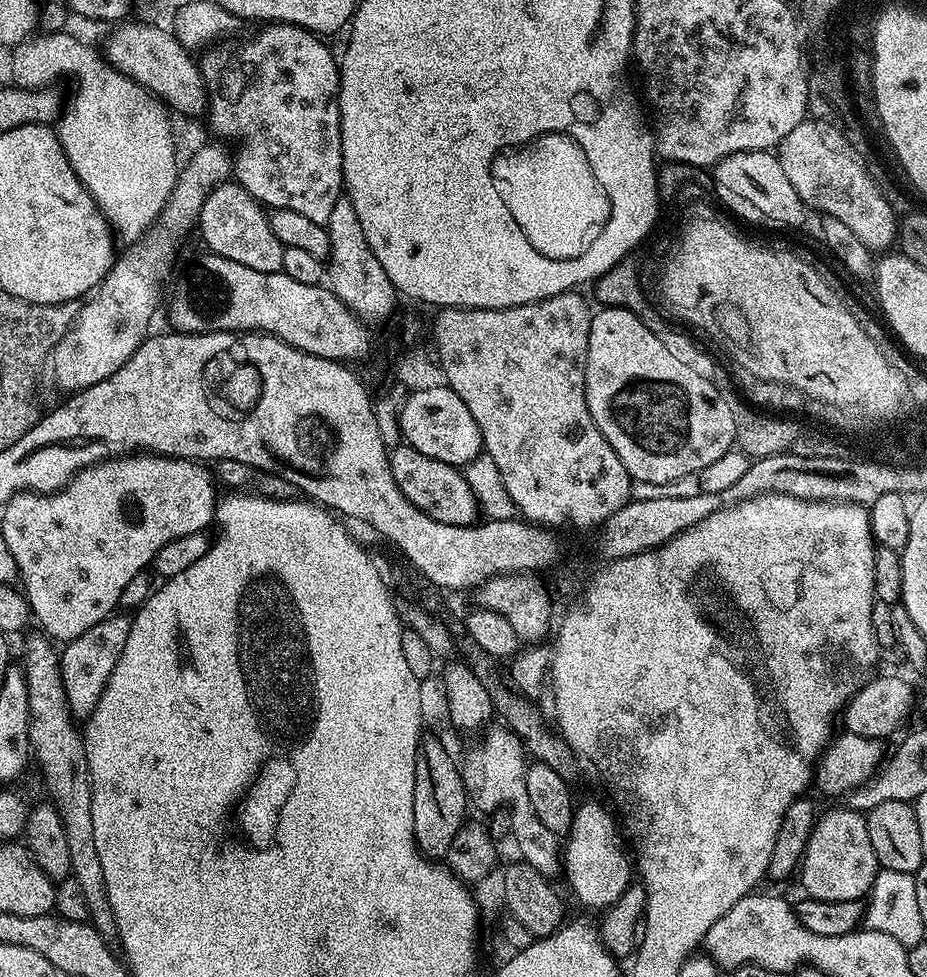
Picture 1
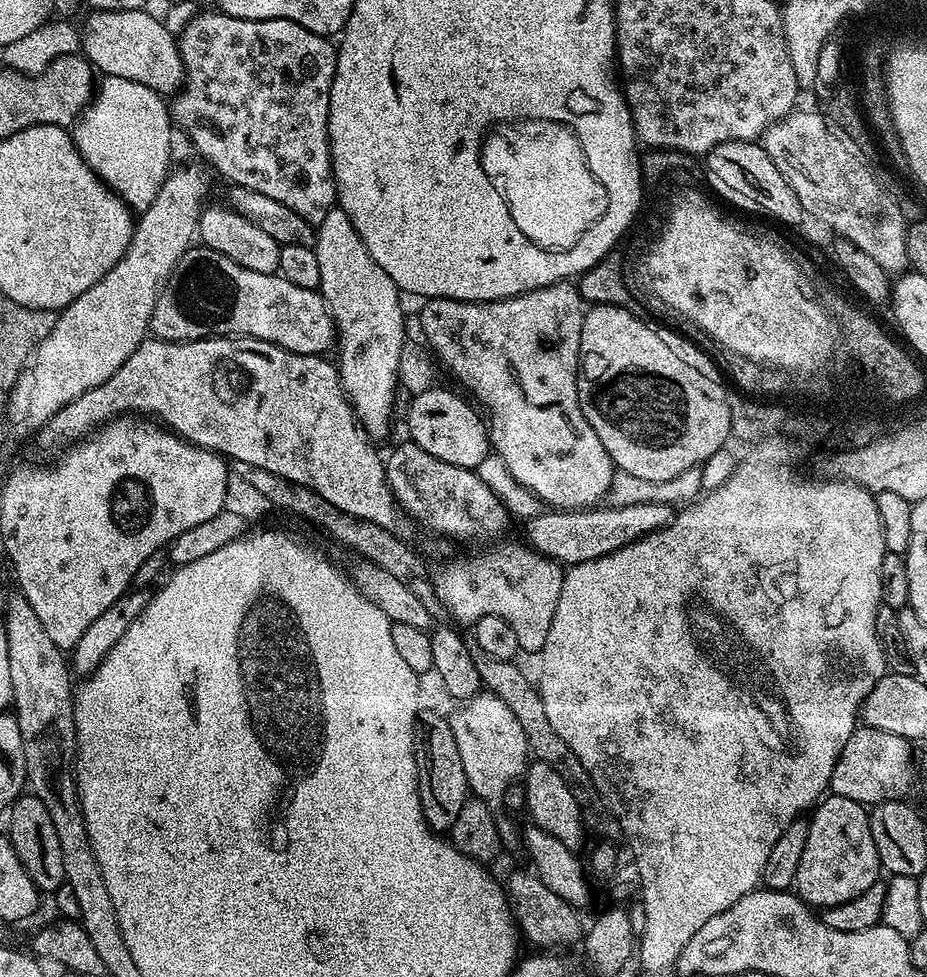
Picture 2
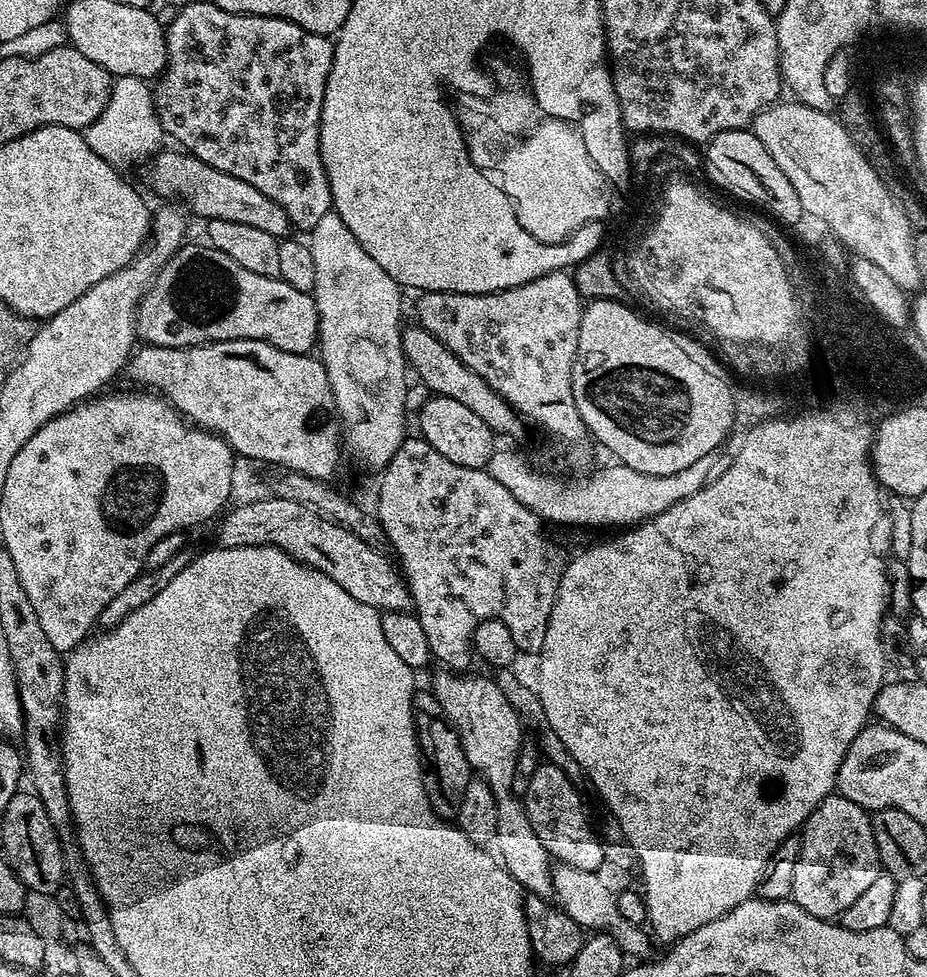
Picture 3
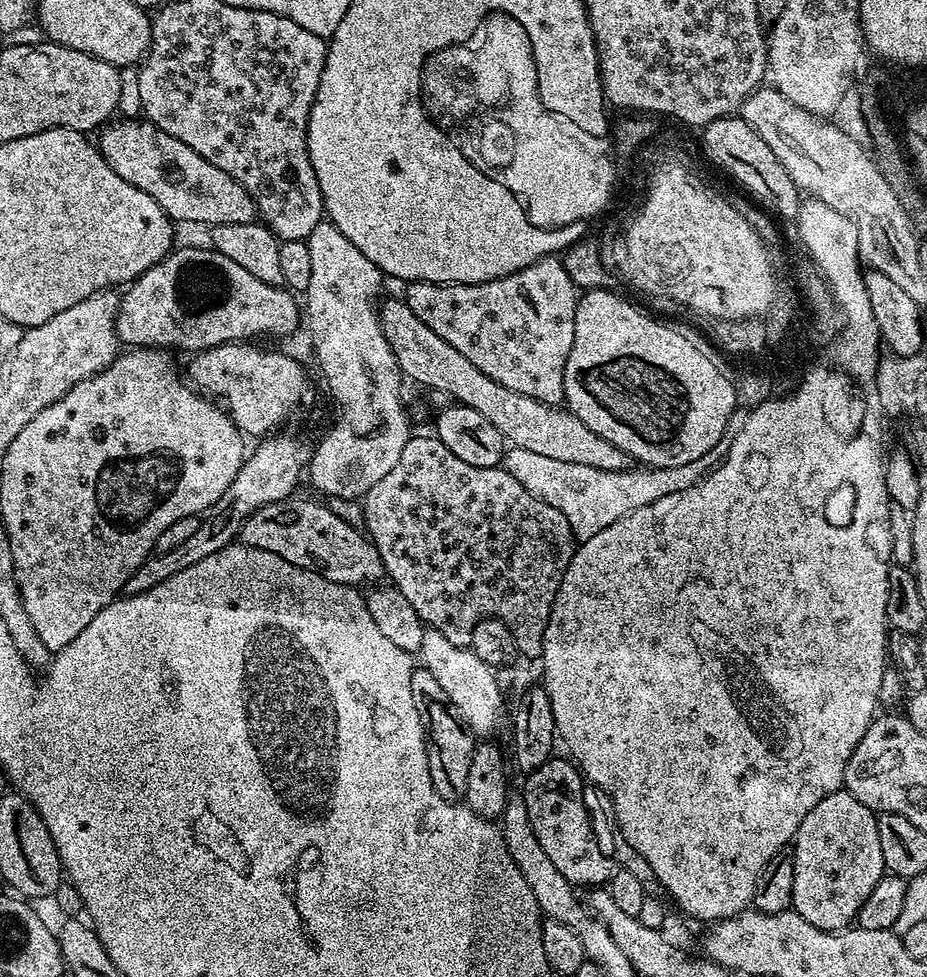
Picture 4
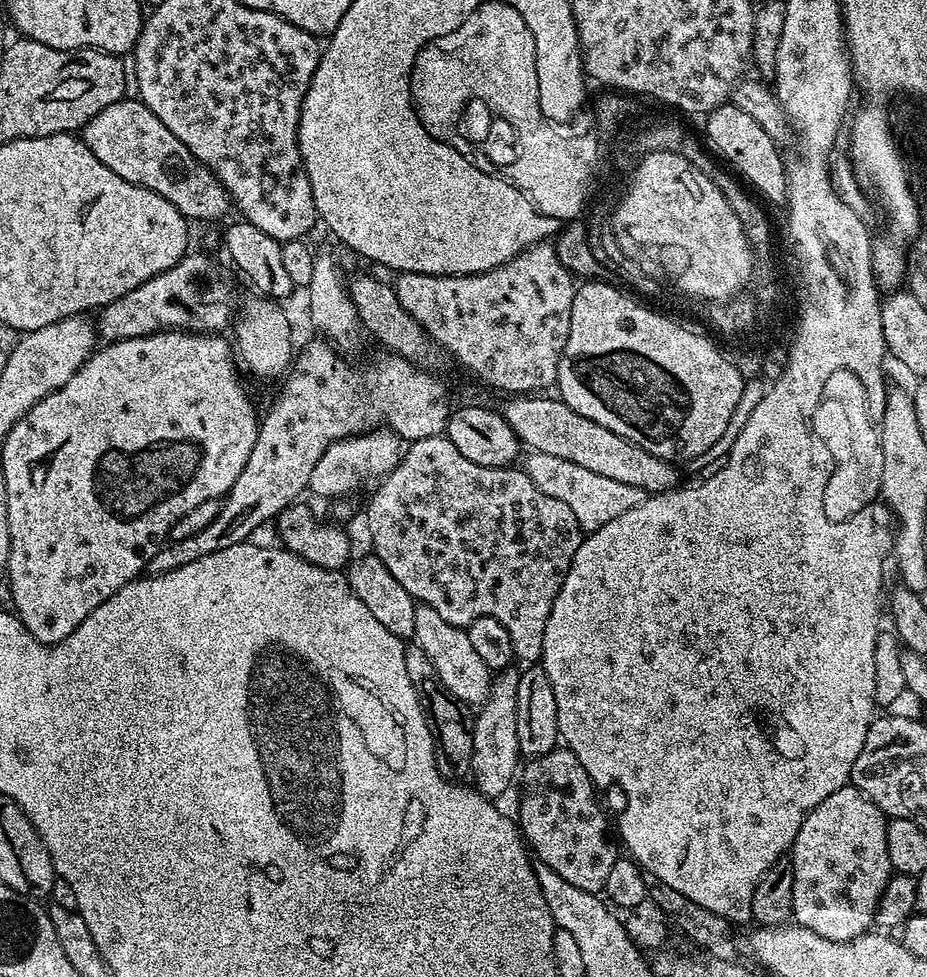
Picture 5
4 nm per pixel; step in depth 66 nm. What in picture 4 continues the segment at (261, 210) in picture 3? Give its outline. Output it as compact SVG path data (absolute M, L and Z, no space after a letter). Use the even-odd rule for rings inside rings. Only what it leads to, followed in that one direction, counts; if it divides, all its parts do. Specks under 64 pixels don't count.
M146 118L113 119L103 125L99 136L98 147L110 170L114 170L118 178L130 182L130 186L150 194L154 202L158 202L158 206L166 210L172 221L185 220L188 224L208 224L207 226L257 223L258 213L254 198L250 198L250 194L237 180L230 178L230 174L218 170L218 166L210 166L210 162L206 162L202 154L194 154L194 150L190 150L186 142L178 142L178 138L166 134L166 130L157 128Z

